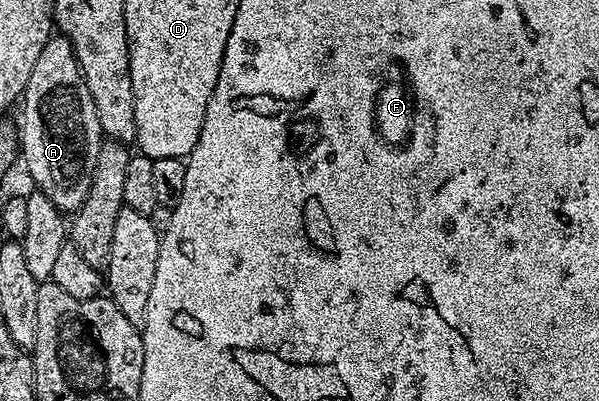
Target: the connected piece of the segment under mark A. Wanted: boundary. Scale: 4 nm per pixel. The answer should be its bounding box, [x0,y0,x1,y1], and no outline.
[20,34,104,214]

